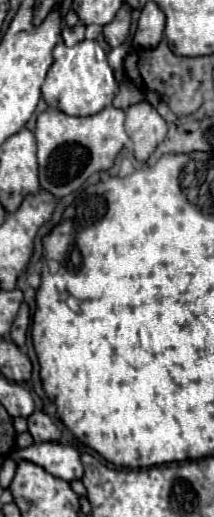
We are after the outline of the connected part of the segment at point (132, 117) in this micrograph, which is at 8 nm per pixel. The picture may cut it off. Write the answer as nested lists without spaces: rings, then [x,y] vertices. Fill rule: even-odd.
[[[140,101],[126,109],[126,131],[132,139],[134,157],[140,163],[144,163],[150,153],[158,147],[158,143],[164,141],[166,129],[166,121],[148,101]]]

